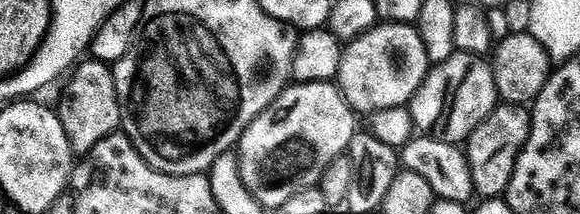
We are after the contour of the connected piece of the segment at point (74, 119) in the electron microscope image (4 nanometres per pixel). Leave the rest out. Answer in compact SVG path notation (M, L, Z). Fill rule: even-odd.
M80 62L70 72L66 80L67 88L63 91L63 100L57 104L59 120L65 125L71 148L77 153L98 148L104 140L116 134L120 130L125 110L117 93L114 70L103 62L88 62Z

